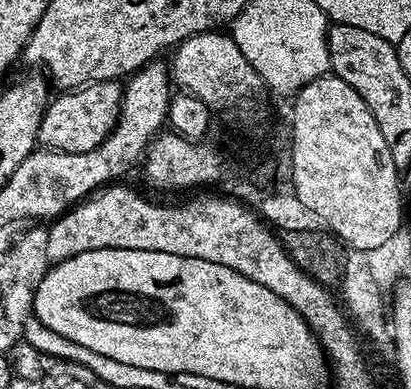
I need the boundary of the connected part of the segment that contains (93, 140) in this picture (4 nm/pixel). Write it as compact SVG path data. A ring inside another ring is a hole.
M120 81L91 82L87 86L79 86L75 90L67 90L58 95L45 109L37 133L37 141L42 147L64 150L69 156L91 152L91 148L103 144L107 135L117 127L123 99L123 86Z

